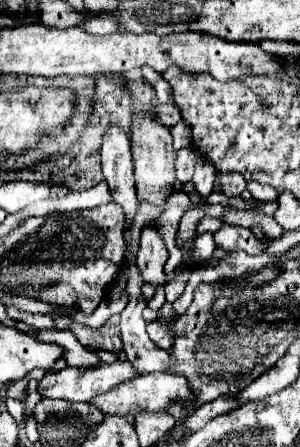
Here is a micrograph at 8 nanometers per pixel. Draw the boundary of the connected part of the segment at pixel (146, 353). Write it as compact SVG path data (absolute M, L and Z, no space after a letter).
M131 273L127 277L129 303L121 313L121 321L119 321L123 349L127 353L127 359L133 363L133 367L141 373L169 371L171 353L159 349L151 339L147 339L145 319L143 319L143 309L147 307L147 299L141 295L141 287L143 287L141 277L137 273Z

